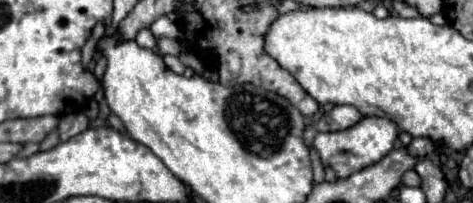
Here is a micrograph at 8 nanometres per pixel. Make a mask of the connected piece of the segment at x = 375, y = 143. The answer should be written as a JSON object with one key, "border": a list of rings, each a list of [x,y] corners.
{"border":[[[362,117],[354,127],[336,133],[316,133],[314,147],[318,149],[322,163],[330,165],[338,177],[348,177],[354,171],[380,161],[392,147],[400,133],[400,127],[386,117]]]}

